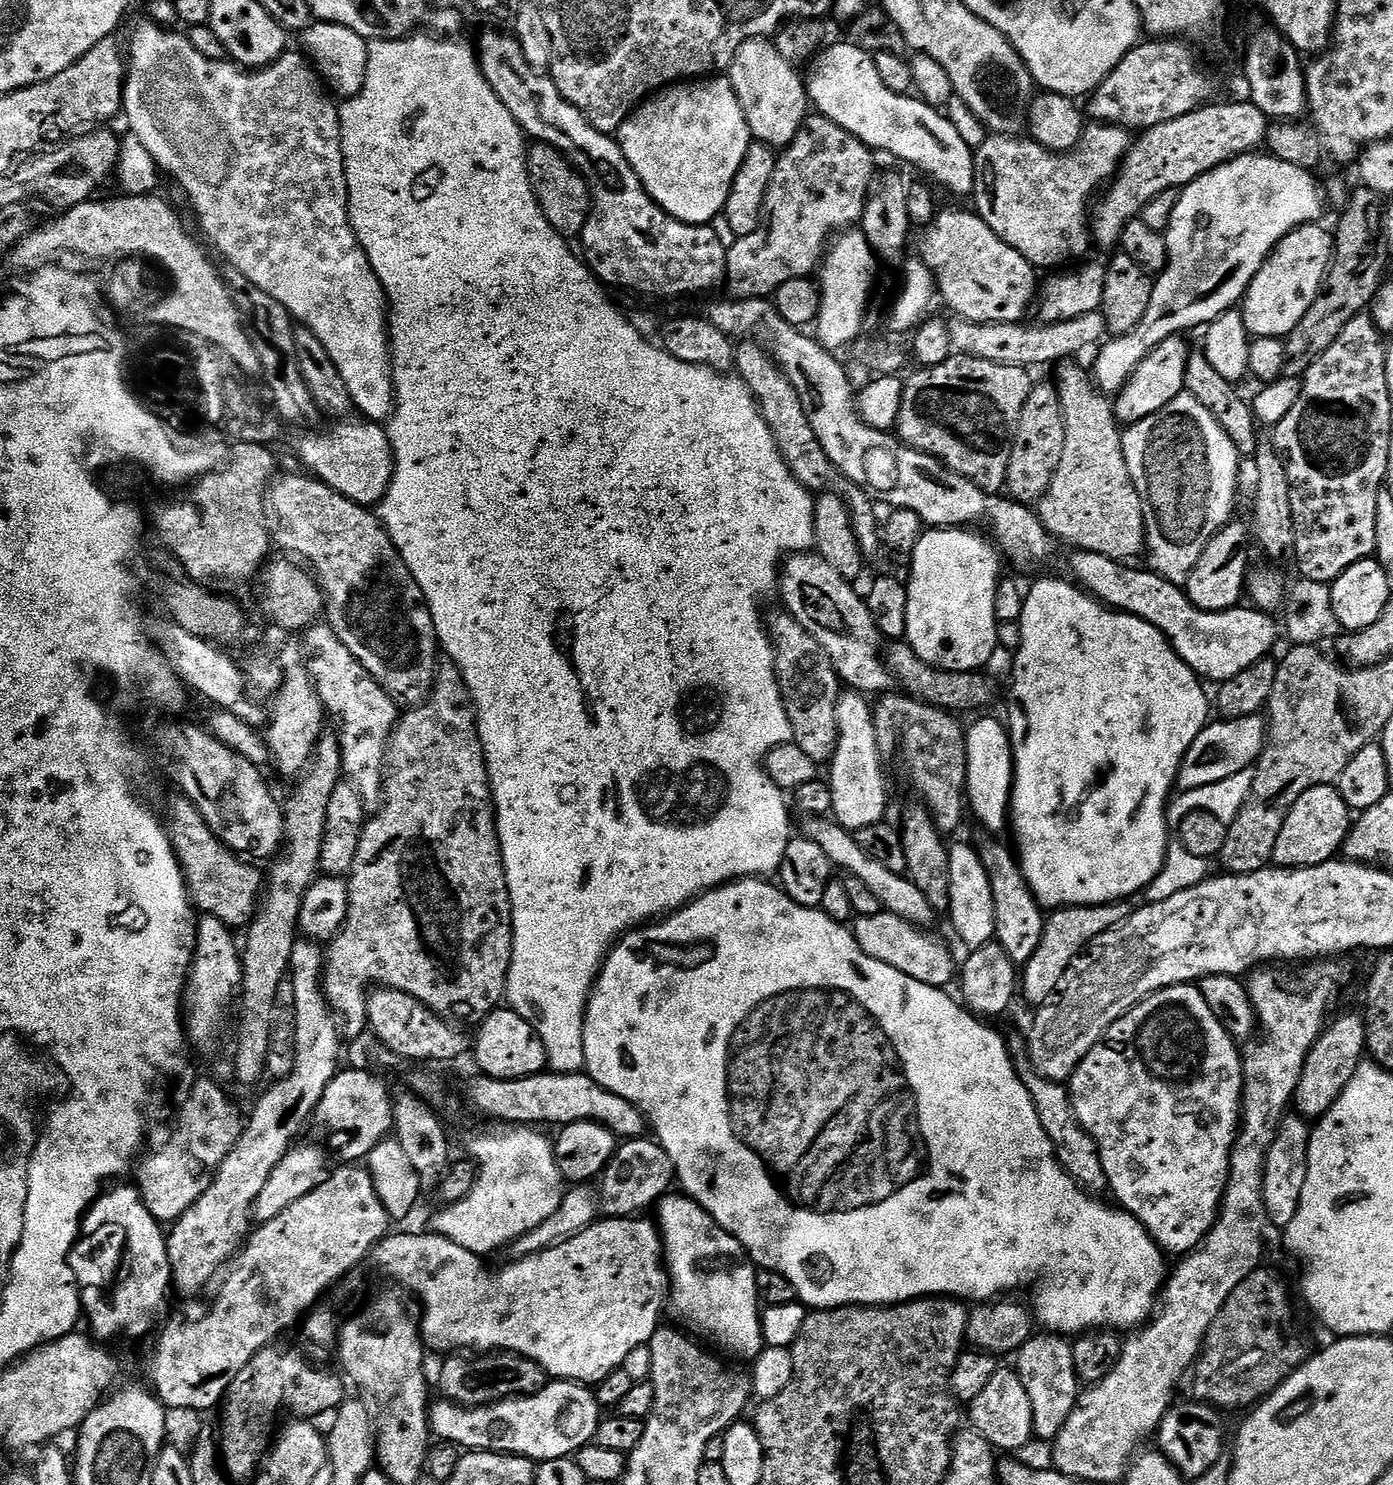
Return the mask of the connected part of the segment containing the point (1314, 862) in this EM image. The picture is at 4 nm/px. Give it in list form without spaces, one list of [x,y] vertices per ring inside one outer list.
[[[1323,784],[1306,790],[1306,794],[1302,794],[1294,806],[1290,806],[1290,814],[1286,814],[1286,822],[1282,822],[1278,842],[1274,842],[1272,864],[1278,868],[1309,868],[1337,859],[1353,823],[1353,813],[1342,798],[1339,787]]]

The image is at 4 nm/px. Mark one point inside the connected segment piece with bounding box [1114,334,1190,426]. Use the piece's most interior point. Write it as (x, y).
(1159, 378)

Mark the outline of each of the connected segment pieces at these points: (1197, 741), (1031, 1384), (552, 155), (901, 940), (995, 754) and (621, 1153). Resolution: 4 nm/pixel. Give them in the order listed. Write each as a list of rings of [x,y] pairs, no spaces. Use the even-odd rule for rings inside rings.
[[[1257,714],[1237,720],[1224,718],[1219,722],[1221,724],[1209,722],[1198,734],[1198,738],[1194,738],[1183,763],[1180,764],[1178,784],[1181,789],[1184,787],[1186,791],[1195,793],[1202,786],[1234,778],[1234,774],[1252,768],[1264,755],[1270,732],[1263,715]]]
[[[1060,1334],[1033,1335],[1015,1353],[1014,1371],[1022,1378],[1022,1386],[1026,1386],[1026,1394],[1030,1397],[1034,1410],[1033,1433],[1045,1442],[1056,1439],[1056,1435],[1066,1426],[1066,1418],[1076,1408],[1076,1401],[1082,1395],[1082,1385],[1074,1370],[1074,1354],[1071,1343]]]
[[[533,143],[527,149],[526,155],[528,157],[528,177],[534,194],[538,198],[538,206],[542,214],[546,214],[546,222],[554,226],[559,236],[579,237],[588,221],[588,211],[592,208],[592,191],[589,190],[584,177],[573,168],[563,152],[549,144]]]
[[[883,910],[873,916],[859,917],[855,924],[854,935],[858,946],[870,958],[878,958],[878,962],[886,962],[886,966],[894,966],[894,970],[902,970],[902,974],[926,986],[947,989],[951,980],[953,983],[958,972],[957,961],[955,964],[951,950],[942,941],[927,936],[927,931]]]
[[[980,720],[967,729],[968,737],[968,786],[966,800],[970,812],[980,819],[980,824],[992,834],[1000,834],[1010,824],[1010,805],[1014,783],[1014,749],[1010,732],[996,720]]]
[[[652,1138],[624,1140],[598,1177],[598,1208],[608,1218],[636,1218],[669,1195],[676,1167],[666,1150]]]

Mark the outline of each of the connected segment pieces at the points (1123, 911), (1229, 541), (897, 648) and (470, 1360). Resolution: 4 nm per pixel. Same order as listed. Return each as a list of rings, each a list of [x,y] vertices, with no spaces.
[[[1124,902],[1115,904],[1073,904],[1057,908],[1044,921],[1042,942],[1038,942],[1038,950],[1034,950],[1034,958],[1030,958],[1022,968],[1022,996],[1035,1006],[1044,1006],[1057,995],[1063,985],[1068,968],[1076,961],[1076,957],[1092,943],[1094,938],[1106,934],[1111,928],[1123,924],[1130,915],[1129,905]]]
[[[1237,522],[1228,523],[1228,525],[1208,543],[1206,550],[1202,554],[1202,558],[1198,558],[1198,566],[1194,566],[1194,570],[1188,576],[1186,585],[1188,598],[1194,606],[1201,608],[1203,611],[1220,612],[1237,607],[1245,595],[1246,581],[1250,575],[1250,567],[1248,568],[1248,540],[1250,544],[1250,528],[1247,523],[1246,525],[1236,523]]]
[[[906,642],[891,643],[886,650],[886,663],[893,677],[901,684],[907,695],[941,708],[943,712],[980,712],[996,700],[997,681],[983,671],[951,672],[930,666],[918,658],[916,651]]]
[[[452,1354],[440,1368],[440,1392],[445,1401],[463,1405],[465,1408],[480,1408],[485,1404],[497,1404],[513,1396],[533,1396],[550,1382],[550,1377],[538,1362],[524,1356],[511,1354]]]

